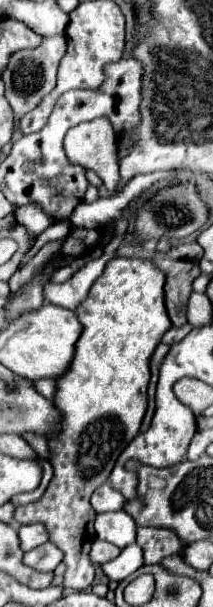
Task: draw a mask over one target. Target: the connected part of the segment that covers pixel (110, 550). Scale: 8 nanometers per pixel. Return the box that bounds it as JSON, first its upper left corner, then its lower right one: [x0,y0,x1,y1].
[92,540,120,564]

